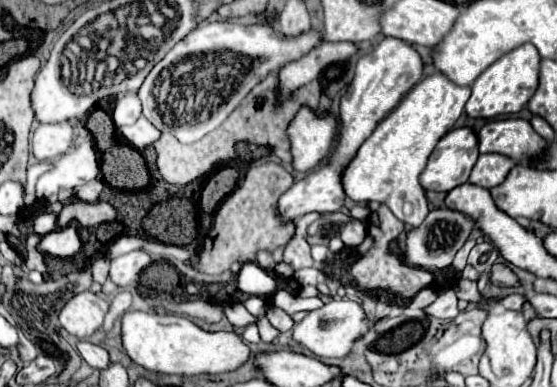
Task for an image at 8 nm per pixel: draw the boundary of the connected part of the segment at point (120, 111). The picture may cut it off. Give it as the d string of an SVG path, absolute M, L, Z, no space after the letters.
M127 93L123 99L119 99L111 113L115 127L133 125L139 117L141 117L141 101L137 99L135 93Z

